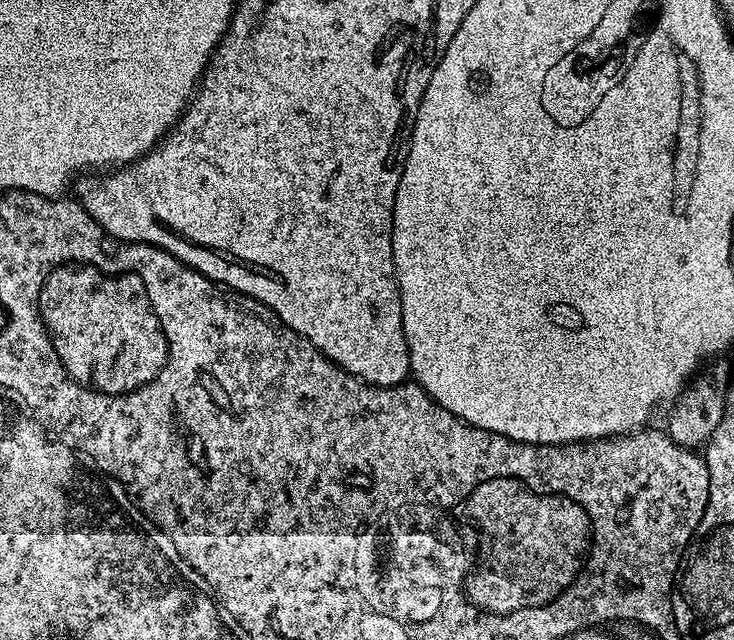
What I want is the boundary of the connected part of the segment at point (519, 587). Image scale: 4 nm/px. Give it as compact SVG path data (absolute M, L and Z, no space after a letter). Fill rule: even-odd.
M492 480L492 484L483 482L483 486L472 496L472 516L488 528L488 536L492 536L492 556L488 556L488 564L484 564L484 568L472 576L472 584L468 584L472 600L484 604L484 612L497 612L500 616L549 604L575 582L576 575L585 567L592 547L592 519L578 502L565 496L560 500L552 500L552 496L532 496L532 492L524 492L520 484L512 484L512 480Z

